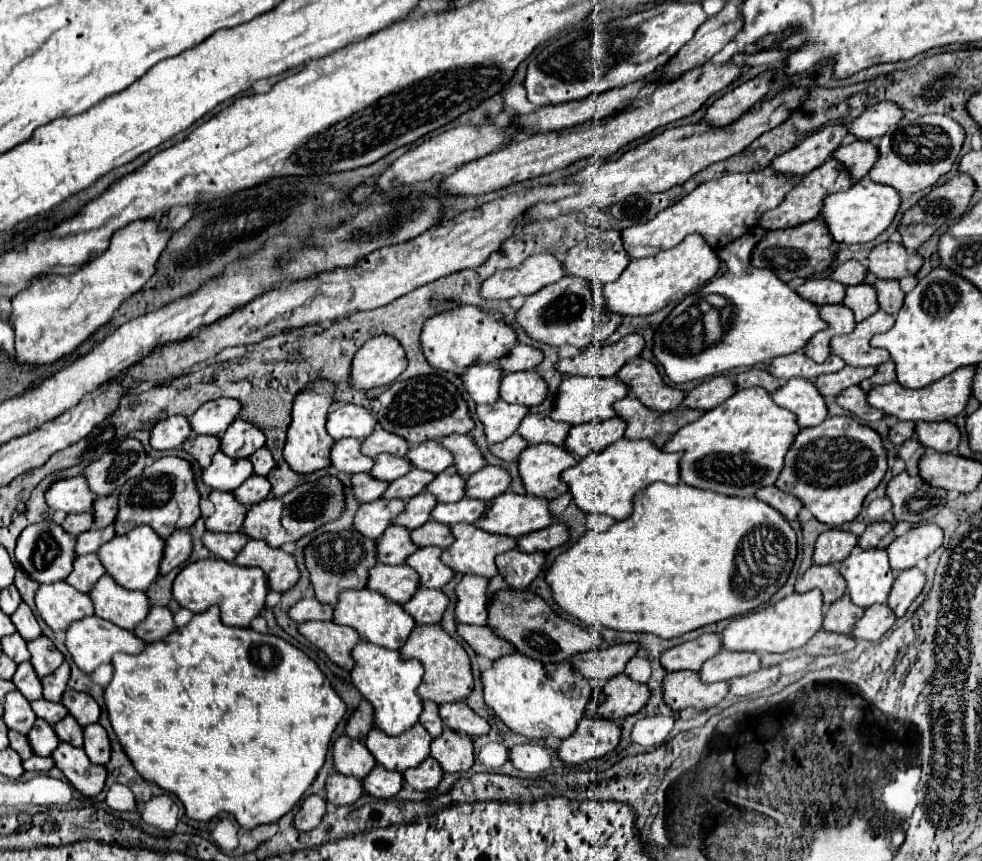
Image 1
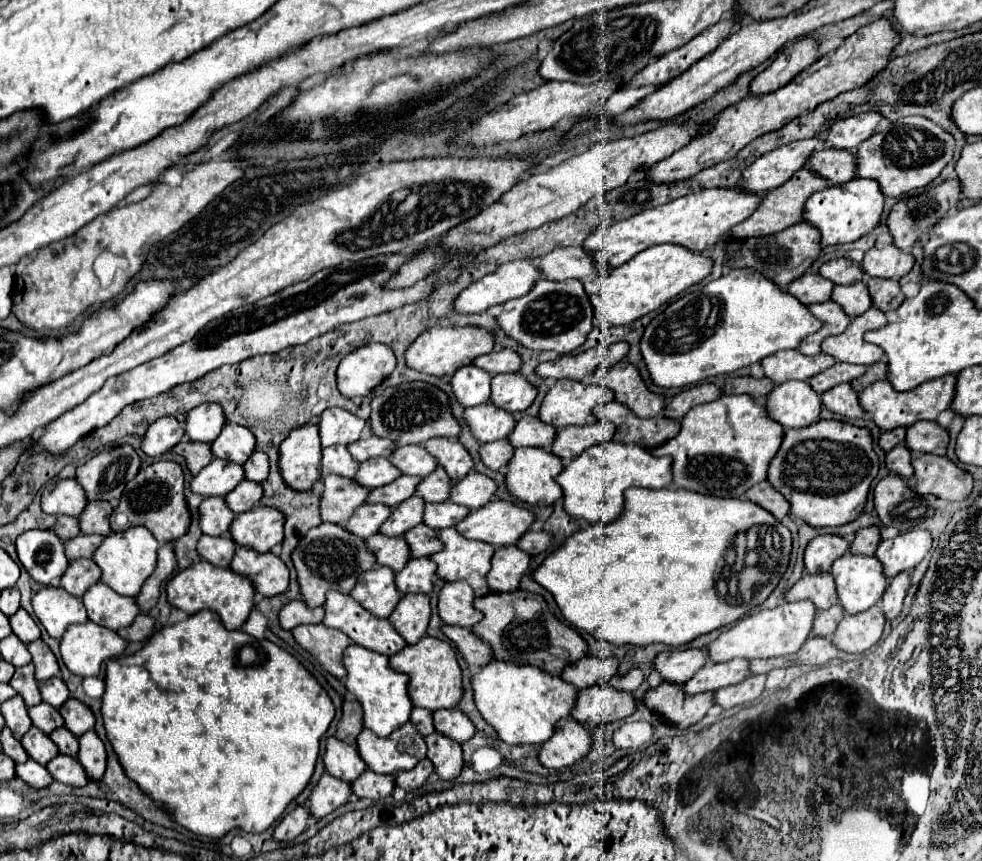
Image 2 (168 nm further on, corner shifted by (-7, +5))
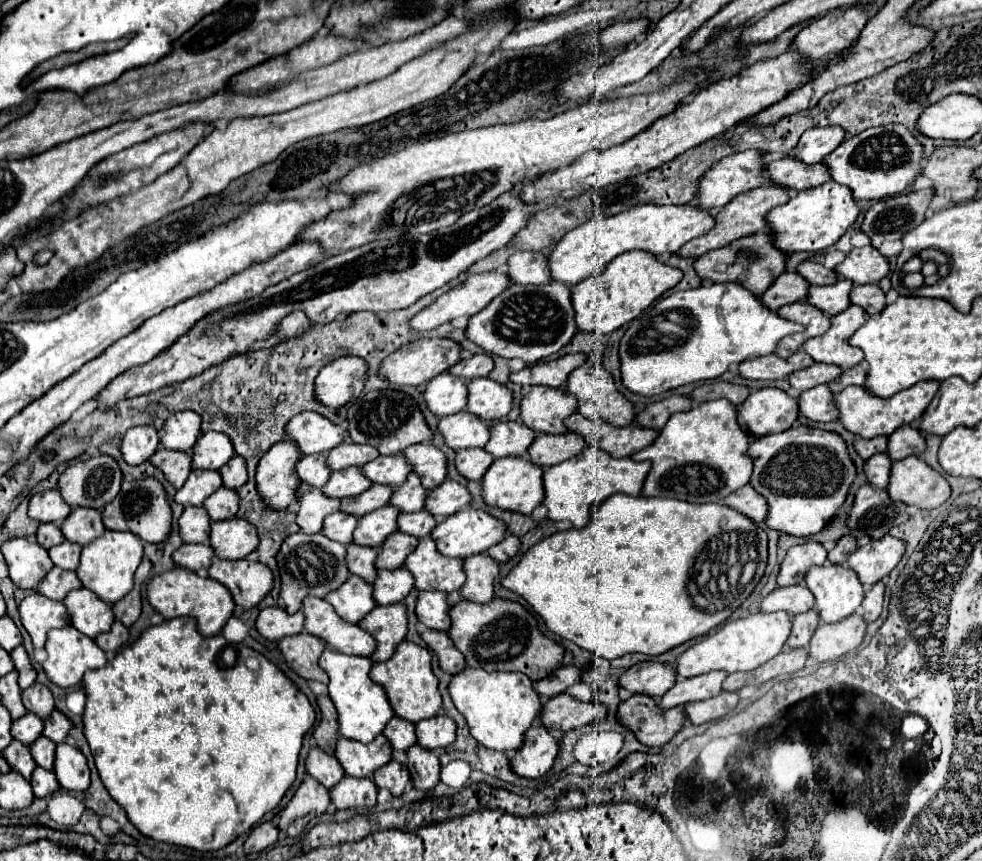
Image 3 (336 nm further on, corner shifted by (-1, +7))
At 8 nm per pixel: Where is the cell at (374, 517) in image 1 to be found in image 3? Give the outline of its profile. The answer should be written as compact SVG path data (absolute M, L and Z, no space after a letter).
M334 512L334 514L326 516L324 526L322 526L322 534L330 540L350 544L356 524L358 524L356 516L346 516L344 512Z

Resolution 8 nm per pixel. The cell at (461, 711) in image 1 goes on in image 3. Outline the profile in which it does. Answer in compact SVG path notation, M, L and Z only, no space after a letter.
M444 714L422 720L414 728L416 728L416 738L418 738L416 744L426 750L446 748L456 738L456 724L452 718L448 718Z

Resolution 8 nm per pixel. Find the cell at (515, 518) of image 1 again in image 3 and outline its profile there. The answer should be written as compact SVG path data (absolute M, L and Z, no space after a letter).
M464 508L462 512L456 512L454 516L444 518L442 522L436 524L436 528L430 532L430 538L436 542L436 550L442 556L448 558L468 558L474 554L482 554L484 548L490 548L506 536L506 526L504 522L496 520L494 516L486 514L484 510L474 510L474 508Z

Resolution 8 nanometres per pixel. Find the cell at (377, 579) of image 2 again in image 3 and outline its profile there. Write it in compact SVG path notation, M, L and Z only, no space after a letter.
M348 576L342 588L326 594L324 600L332 604L336 614L350 624L356 624L358 620L362 620L362 616L366 616L374 608L370 584L358 580L356 576Z

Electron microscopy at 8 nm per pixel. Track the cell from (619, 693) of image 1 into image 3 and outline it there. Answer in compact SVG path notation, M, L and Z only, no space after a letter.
M558 694L554 698L548 698L542 704L542 714L538 720L552 730L568 732L586 724L594 724L606 718L606 708L600 704L586 704L578 702L568 694Z

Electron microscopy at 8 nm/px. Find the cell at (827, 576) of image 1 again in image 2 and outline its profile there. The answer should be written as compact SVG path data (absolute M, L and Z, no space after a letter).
M832 572L822 574L804 574L788 592L786 600L812 600L818 610L826 610L838 602L836 584Z

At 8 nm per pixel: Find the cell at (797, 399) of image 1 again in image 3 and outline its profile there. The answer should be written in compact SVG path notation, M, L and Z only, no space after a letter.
M778 388L756 390L738 406L738 426L756 438L784 432L798 418L798 404L794 400Z

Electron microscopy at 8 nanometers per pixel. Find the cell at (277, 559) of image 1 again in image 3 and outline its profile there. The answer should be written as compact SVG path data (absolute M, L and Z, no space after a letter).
M212 560L208 576L228 588L236 606L254 608L272 588L272 572L256 560Z

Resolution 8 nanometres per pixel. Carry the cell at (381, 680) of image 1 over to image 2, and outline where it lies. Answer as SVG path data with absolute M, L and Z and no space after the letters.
M350 644L344 652L344 666L348 670L346 688L356 694L358 702L364 708L364 726L372 730L376 736L390 736L394 730L404 726L410 720L410 712L414 708L408 696L408 676L392 670L388 656L376 654L364 646Z

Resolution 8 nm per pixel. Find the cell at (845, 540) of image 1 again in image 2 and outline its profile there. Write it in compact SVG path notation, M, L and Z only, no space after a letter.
M822 534L816 536L808 546L804 554L804 562L808 572L824 572L832 568L832 562L844 554L848 554L850 542L836 534Z

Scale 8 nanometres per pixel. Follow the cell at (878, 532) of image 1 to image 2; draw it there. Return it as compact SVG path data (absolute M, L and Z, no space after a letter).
M866 526L856 532L854 542L850 544L852 554L874 554L882 542L878 526Z

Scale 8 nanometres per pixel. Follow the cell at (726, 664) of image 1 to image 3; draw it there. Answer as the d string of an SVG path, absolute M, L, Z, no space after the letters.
M708 672L704 676L694 676L690 680L676 680L676 684L656 700L656 704L664 710L684 706L688 702L708 700L720 692L720 686L726 678L726 672Z

